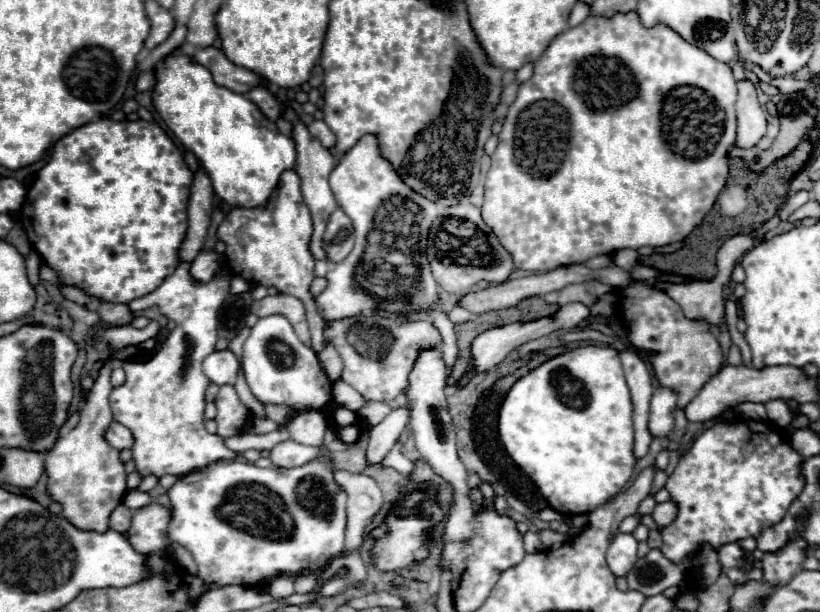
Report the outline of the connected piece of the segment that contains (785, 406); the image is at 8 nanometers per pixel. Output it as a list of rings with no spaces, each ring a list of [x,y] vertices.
[[[770,400],[770,402],[766,402],[766,412],[768,412],[768,418],[780,428],[790,426],[790,422],[798,414],[796,410],[790,410],[790,404],[786,400]]]

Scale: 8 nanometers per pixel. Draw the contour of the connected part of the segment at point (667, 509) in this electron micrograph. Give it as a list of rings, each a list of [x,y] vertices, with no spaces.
[[[664,502],[664,504],[658,504],[652,512],[652,518],[658,526],[666,526],[674,520],[676,516],[676,504],[674,502]]]

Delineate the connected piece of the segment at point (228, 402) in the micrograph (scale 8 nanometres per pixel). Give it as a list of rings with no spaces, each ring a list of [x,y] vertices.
[[[220,386],[216,396],[216,408],[218,414],[214,420],[218,424],[218,434],[222,438],[230,438],[248,430],[246,426],[250,424],[250,410],[240,402],[234,386]]]

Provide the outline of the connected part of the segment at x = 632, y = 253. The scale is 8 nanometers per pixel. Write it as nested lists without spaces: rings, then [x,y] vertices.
[[[618,250],[612,254],[612,260],[616,266],[620,266],[626,272],[632,272],[634,268],[638,268],[638,252],[636,250]]]

